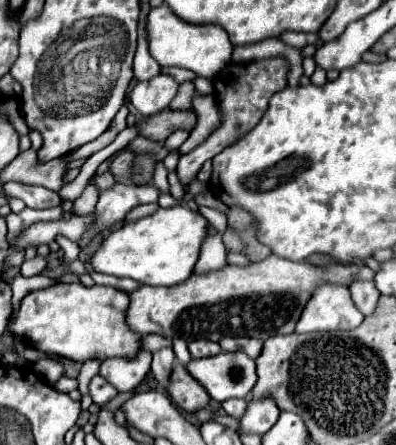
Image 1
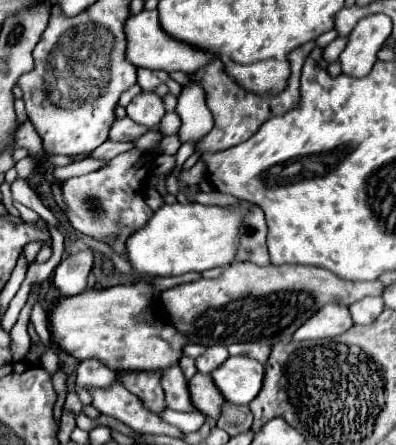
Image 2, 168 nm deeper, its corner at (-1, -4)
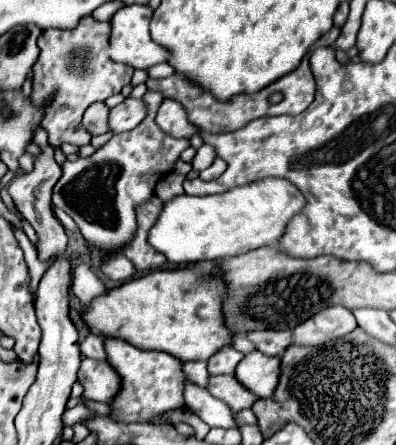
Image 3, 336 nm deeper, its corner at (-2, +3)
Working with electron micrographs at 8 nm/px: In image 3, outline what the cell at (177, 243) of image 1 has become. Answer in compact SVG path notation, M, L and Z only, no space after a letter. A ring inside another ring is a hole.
M264 178L248 186L232 188L224 194L212 196L188 196L180 194L168 200L162 208L158 222L148 232L148 244L166 256L168 262L200 262L200 260L224 260L262 246L276 246L284 232L284 226L304 206L304 196L290 182L282 178Z

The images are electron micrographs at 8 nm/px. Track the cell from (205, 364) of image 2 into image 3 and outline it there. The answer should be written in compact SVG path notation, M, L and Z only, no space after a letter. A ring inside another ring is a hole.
M230 346L222 348L216 354L212 354L212 358L208 358L208 372L210 374L232 374L234 366L240 362L240 356L244 354Z

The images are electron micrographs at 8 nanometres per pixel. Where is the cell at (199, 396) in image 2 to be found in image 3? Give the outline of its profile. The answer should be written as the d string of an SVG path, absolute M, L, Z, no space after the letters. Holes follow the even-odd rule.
M222 374L222 376L210 376L208 378L208 386L206 390L222 400L224 404L228 404L230 410L238 412L238 410L244 410L244 408L250 408L254 400L258 400L252 392L248 392L238 380L234 380L234 376L230 374Z

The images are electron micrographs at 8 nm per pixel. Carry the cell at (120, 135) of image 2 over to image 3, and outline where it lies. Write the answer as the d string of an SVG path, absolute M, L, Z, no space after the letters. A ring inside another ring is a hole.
M92 104L84 118L82 118L82 124L84 128L94 134L94 136L100 136L100 134L106 134L110 128L108 128L108 114L110 110L104 106L104 104Z

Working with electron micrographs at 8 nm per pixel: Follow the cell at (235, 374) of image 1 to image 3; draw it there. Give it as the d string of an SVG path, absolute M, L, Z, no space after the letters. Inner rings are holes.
M262 352L246 354L234 370L236 380L252 394L256 392L258 398L272 396L272 388L276 388L278 374L280 374L280 356L270 358L264 356Z

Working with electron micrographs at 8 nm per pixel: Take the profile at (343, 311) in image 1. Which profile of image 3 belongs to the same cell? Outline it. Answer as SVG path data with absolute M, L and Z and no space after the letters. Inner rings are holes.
M336 304L336 306L328 306L328 308L320 310L306 322L298 324L292 330L292 340L296 344L316 346L316 344L324 344L328 340L340 338L340 336L352 332L352 328L356 328L356 320L354 320L352 312L348 308Z

